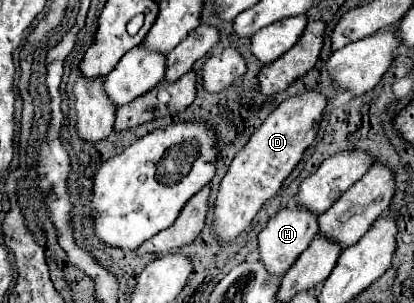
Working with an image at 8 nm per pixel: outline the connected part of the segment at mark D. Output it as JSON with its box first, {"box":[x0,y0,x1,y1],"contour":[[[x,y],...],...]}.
{"box":[215,87,329,241],"contour":[[[309,87],[303,93],[285,99],[281,105],[273,109],[273,113],[269,113],[263,125],[253,133],[245,149],[237,153],[225,179],[221,181],[215,201],[215,223],[217,223],[215,231],[219,239],[223,241],[235,239],[241,231],[249,227],[257,211],[263,207],[263,203],[279,191],[283,181],[301,161],[305,149],[315,143],[317,129],[321,119],[325,117],[327,103],[329,103],[327,95],[323,95],[323,91],[317,87],[315,89]]]}

